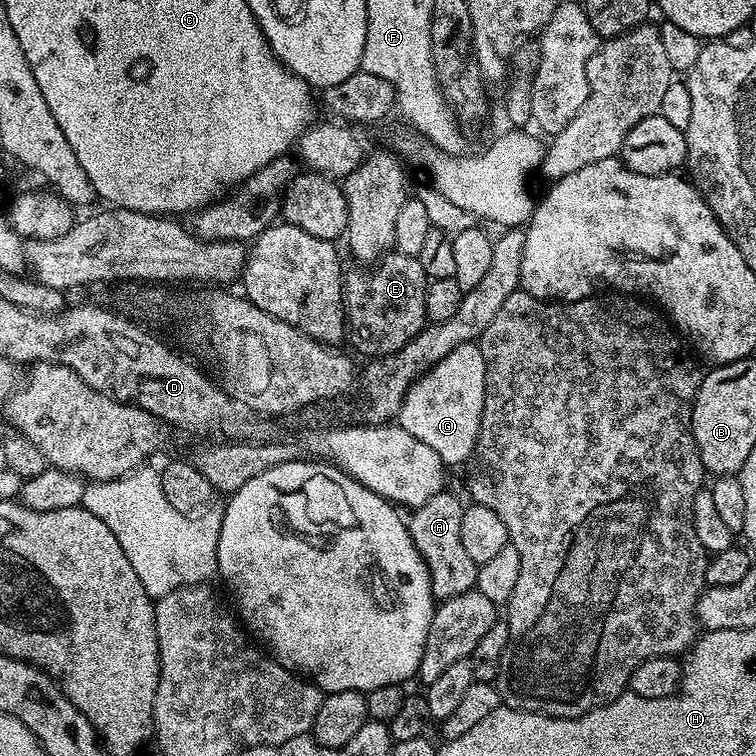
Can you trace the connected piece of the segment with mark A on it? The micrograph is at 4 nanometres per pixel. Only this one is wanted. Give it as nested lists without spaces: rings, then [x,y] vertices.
[[[445,490],[434,494],[421,508],[415,509],[407,521],[408,532],[416,543],[421,559],[428,567],[432,579],[432,594],[437,601],[449,600],[463,592],[470,592],[476,586],[477,564],[474,558],[466,554],[462,547],[462,514],[465,505],[460,504],[456,496],[451,496],[451,491]]]

